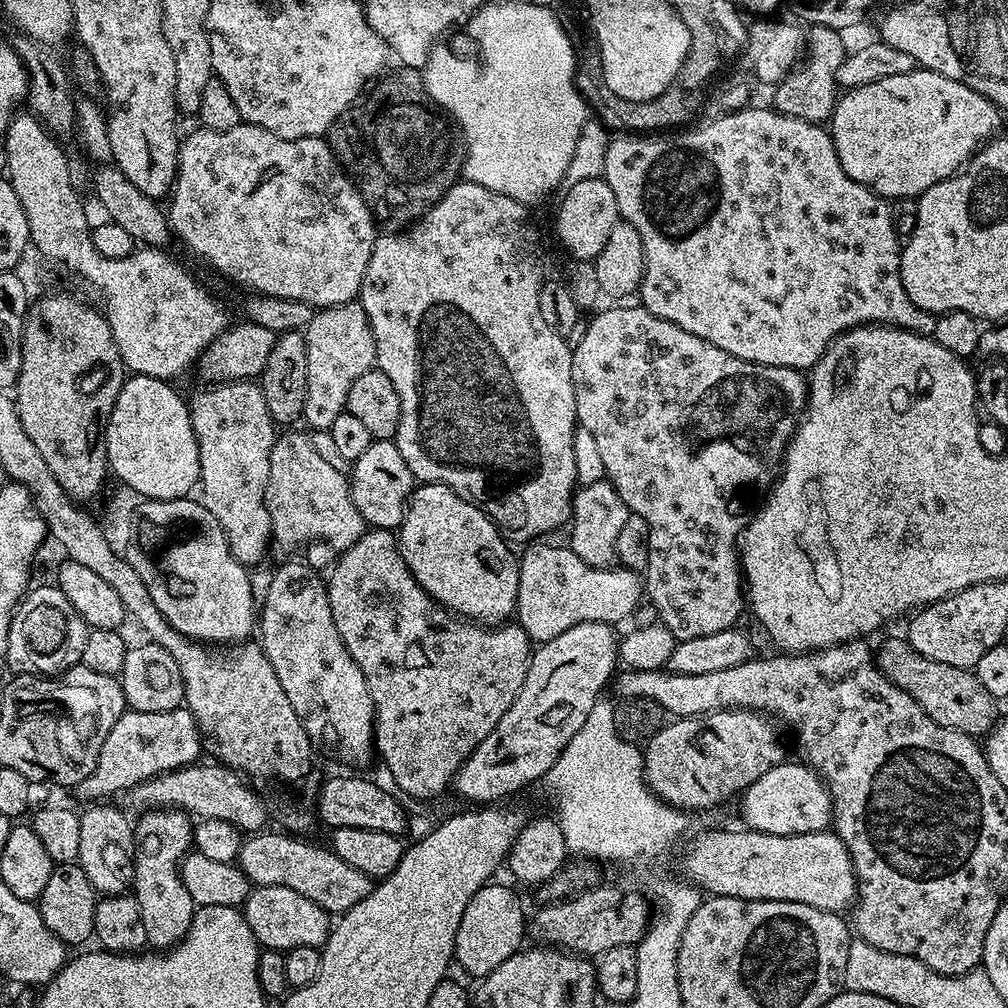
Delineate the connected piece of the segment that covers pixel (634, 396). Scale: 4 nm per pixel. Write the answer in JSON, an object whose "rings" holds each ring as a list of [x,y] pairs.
{"rings":[[[643,306],[635,307],[608,308],[605,312],[598,313],[588,325],[583,325],[584,333],[572,348],[576,419],[579,427],[590,430],[590,435],[595,438],[608,483],[616,487],[629,512],[646,518],[650,530],[646,596],[647,599],[648,596],[652,599],[652,604],[660,615],[657,616],[659,623],[670,630],[676,641],[702,638],[706,634],[718,634],[718,630],[733,627],[739,621],[736,619],[739,618],[740,611],[745,611],[746,584],[742,579],[738,541],[744,531],[746,516],[743,516],[744,508],[736,499],[739,498],[740,492],[748,492],[751,488],[767,489],[773,483],[784,459],[784,449],[796,433],[796,425],[808,403],[808,382],[803,371],[734,358],[726,354],[726,350],[706,342],[706,338],[698,338],[698,334],[690,334],[690,330],[682,330],[682,326],[674,326],[674,322],[666,322],[666,318],[650,314],[650,310]]]}

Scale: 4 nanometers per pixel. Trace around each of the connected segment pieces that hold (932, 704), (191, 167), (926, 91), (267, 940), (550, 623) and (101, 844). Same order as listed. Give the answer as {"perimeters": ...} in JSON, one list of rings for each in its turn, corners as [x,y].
{"perimeters":[[[[904,638],[888,640],[880,649],[877,647],[874,659],[883,676],[894,682],[894,686],[906,690],[906,694],[910,694],[910,698],[914,698],[914,702],[918,702],[925,714],[938,722],[938,726],[965,732],[973,738],[987,737],[996,727],[998,702],[989,694],[986,686],[978,682],[975,671],[946,666],[946,662],[934,662],[918,654],[918,650],[911,648]]],[[[235,124],[226,130],[214,130],[203,126],[197,132],[186,135],[180,142],[180,161],[176,171],[176,181],[172,183],[170,199],[166,204],[166,215],[169,225],[174,229],[175,239],[181,240],[196,256],[201,256],[212,268],[217,268],[224,276],[229,276],[236,284],[248,288],[252,292],[265,292],[267,296],[278,298],[294,298],[305,300],[317,309],[332,308],[335,304],[350,304],[359,297],[362,278],[366,274],[366,266],[370,262],[370,254],[374,250],[374,242],[378,235],[378,225],[372,218],[372,211],[360,197],[360,191],[352,183],[352,177],[340,166],[327,139],[319,136],[310,138],[278,138],[278,134],[270,134],[270,130],[262,130],[262,126]]],[[[917,67],[906,74],[894,74],[894,78],[847,89],[832,110],[830,131],[838,162],[854,182],[885,198],[919,198],[930,186],[957,175],[1001,127],[1000,119],[1002,113],[996,104],[970,90],[970,86]]],[[[256,886],[248,900],[242,905],[242,911],[257,944],[264,948],[287,950],[298,946],[310,946],[323,949],[330,931],[330,916],[322,906],[302,898],[295,890],[286,890],[286,886]]],[[[532,542],[527,545],[528,548],[518,556],[518,563],[520,565],[520,573],[518,574],[518,598],[516,599],[516,611],[514,613],[515,619],[518,621],[520,628],[523,630],[528,639],[535,642],[537,645],[550,642],[550,638],[558,638],[558,634],[562,634],[562,630],[570,630],[570,626],[578,626],[582,622],[602,622],[603,624],[610,624],[613,626],[619,625],[619,620],[624,620],[636,607],[640,604],[640,596],[642,600],[642,580],[637,573],[632,572],[628,568],[621,568],[613,566],[611,568],[595,568],[586,562],[582,562],[582,558],[578,558],[578,554],[574,554],[571,547],[564,546],[559,548],[556,544],[544,544],[548,542]]],[[[96,802],[80,812],[80,835],[78,841],[78,863],[90,878],[97,893],[104,896],[122,896],[132,887],[134,878],[134,856],[136,834],[133,821],[127,820],[123,812],[112,802]]]]}

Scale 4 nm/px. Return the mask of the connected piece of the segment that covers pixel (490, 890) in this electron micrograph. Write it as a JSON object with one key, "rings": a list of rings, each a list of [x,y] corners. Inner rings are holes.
{"rings":[[[489,882],[470,898],[466,910],[462,914],[462,922],[458,922],[458,934],[456,935],[456,950],[454,960],[461,964],[470,975],[475,978],[489,976],[506,958],[510,958],[521,951],[524,940],[524,928],[526,932],[526,916],[524,920],[524,908],[520,900],[504,884]]]}

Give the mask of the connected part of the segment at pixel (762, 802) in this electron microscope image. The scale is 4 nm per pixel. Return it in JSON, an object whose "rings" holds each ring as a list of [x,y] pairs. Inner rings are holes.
{"rings":[[[785,762],[766,770],[739,797],[740,812],[749,829],[766,834],[810,834],[823,832],[832,822],[832,796],[824,781],[802,762]]]}

